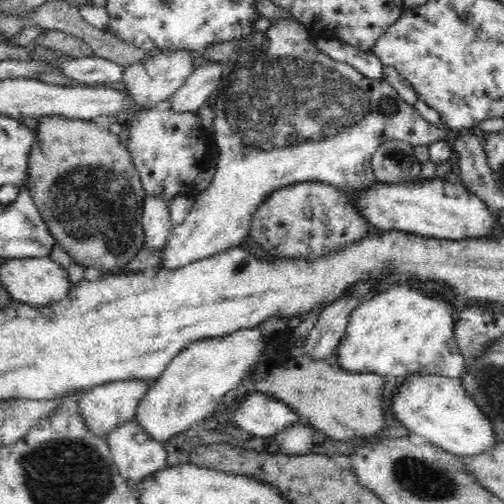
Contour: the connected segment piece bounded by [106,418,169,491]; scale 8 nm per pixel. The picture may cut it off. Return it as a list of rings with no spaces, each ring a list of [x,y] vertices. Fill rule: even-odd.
[[[135,418],[118,426],[106,442],[119,473],[134,491],[142,480],[169,466],[164,444],[148,435]]]

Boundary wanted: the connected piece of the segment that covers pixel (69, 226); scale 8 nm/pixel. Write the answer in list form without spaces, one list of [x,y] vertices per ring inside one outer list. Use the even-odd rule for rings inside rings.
[[[42,116],[34,131],[38,133],[38,140],[28,158],[27,186],[48,230],[72,260],[85,268],[94,266],[103,273],[122,270],[144,245],[142,208],[147,194],[130,151],[119,135],[92,120]],[[74,190],[78,190],[78,198],[72,196],[76,194]]]

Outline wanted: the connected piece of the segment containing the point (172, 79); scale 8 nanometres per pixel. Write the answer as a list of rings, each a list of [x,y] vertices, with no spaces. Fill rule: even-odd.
[[[156,50],[146,60],[127,65],[123,70],[121,85],[135,104],[148,109],[157,108],[167,103],[194,72],[191,54],[190,50]]]

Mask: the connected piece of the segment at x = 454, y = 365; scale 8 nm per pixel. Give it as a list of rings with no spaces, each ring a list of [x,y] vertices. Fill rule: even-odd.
[[[406,281],[390,284],[379,294],[370,296],[350,314],[345,335],[336,355],[340,368],[352,373],[374,373],[393,380],[396,376],[436,375],[462,378],[467,362],[454,340],[455,321],[452,306],[442,298],[428,298]]]

